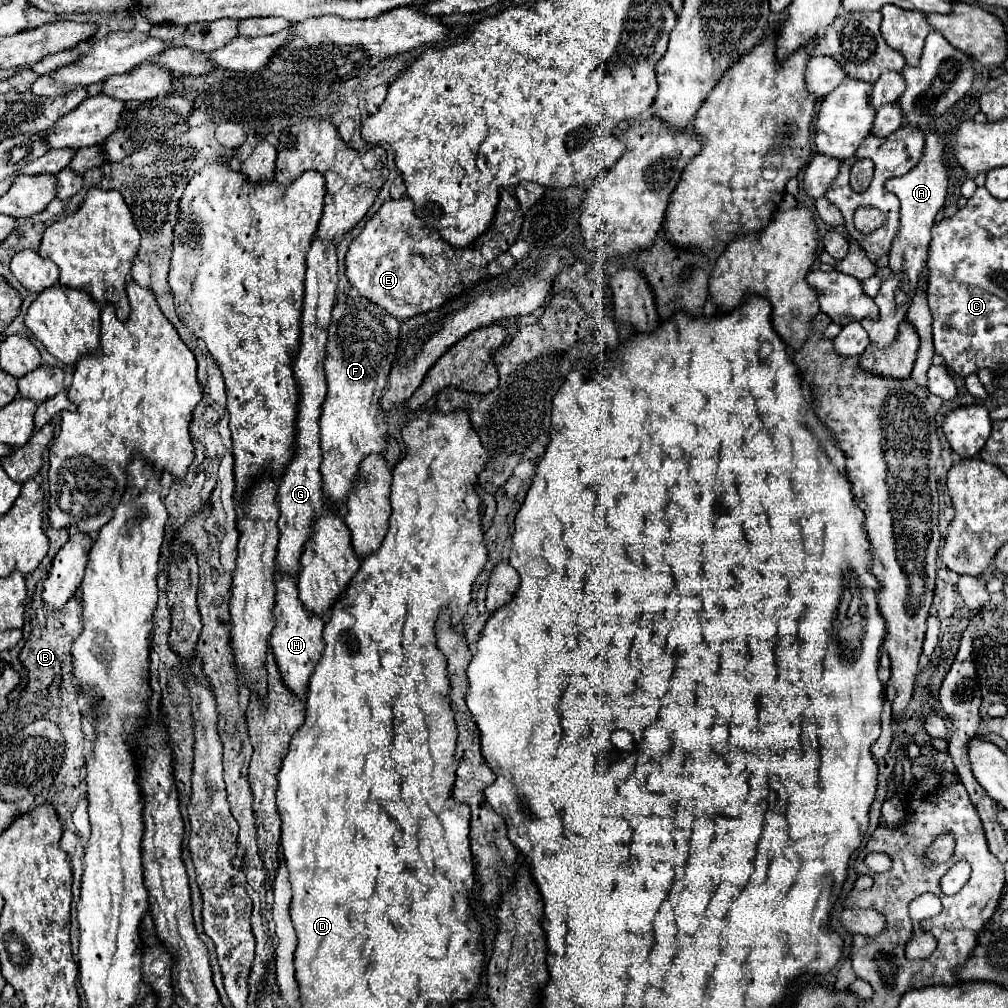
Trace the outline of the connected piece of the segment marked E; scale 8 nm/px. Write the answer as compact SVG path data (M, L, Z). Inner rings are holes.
M508 190L500 192L500 204L490 230L462 250L446 244L434 228L424 226L424 222L414 216L410 198L390 200L366 222L364 230L350 244L346 254L346 278L364 298L384 308L394 318L408 320L440 308L462 290L484 280L486 266L516 242L520 228L522 212Z

